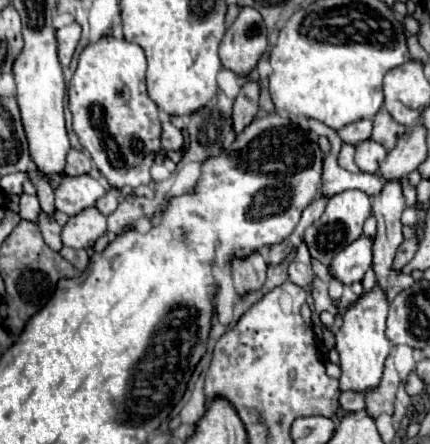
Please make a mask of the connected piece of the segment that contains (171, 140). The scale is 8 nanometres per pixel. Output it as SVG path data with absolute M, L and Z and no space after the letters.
M169 118L163 120L163 134L161 134L163 150L181 150L183 148L183 134L179 128L175 128Z

